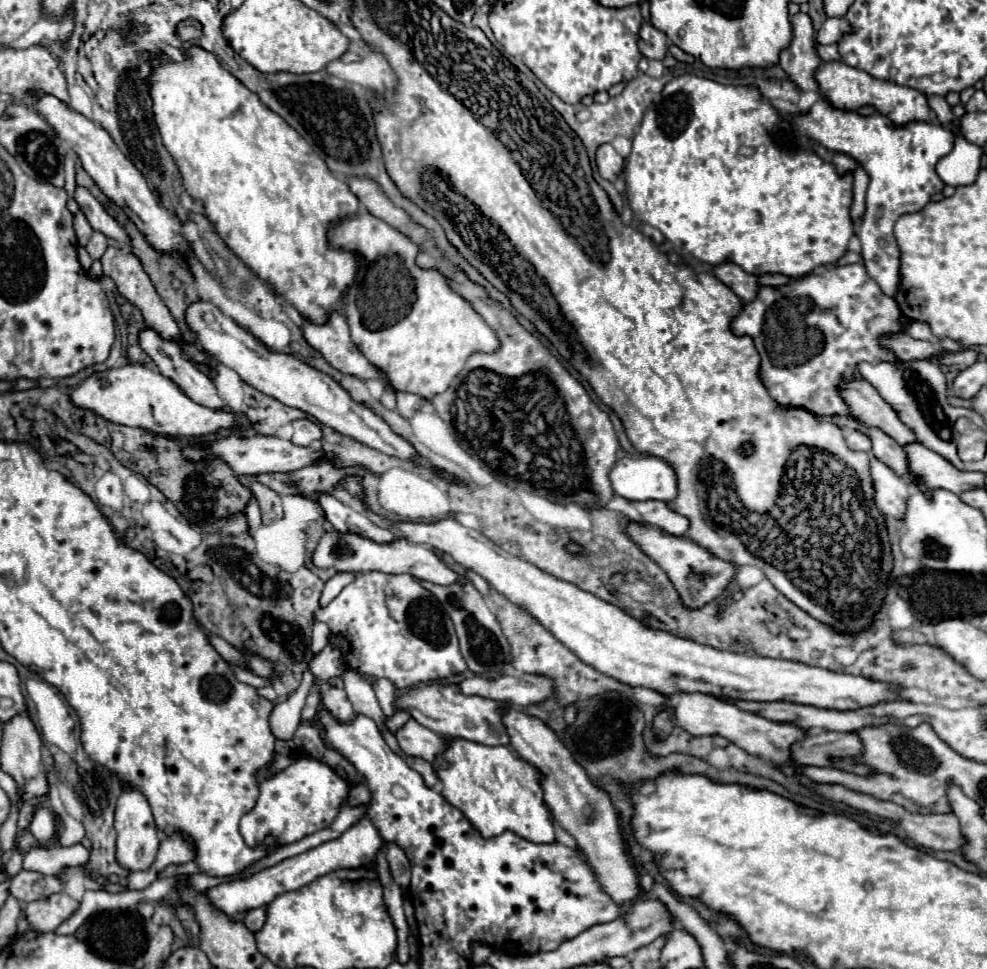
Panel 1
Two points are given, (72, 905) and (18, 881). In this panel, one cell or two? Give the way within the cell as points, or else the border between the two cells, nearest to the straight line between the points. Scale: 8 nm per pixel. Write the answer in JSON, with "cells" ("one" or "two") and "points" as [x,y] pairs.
{"cells":"two","points":[[23,904],[34,902],[37,900],[44,900],[45,898],[52,896],[53,894],[58,894],[59,892],[64,891]]}

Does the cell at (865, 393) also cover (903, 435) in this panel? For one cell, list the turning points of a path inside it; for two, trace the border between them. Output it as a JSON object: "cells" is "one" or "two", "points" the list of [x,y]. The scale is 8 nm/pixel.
{"cells":"one","points":[[888,416]]}

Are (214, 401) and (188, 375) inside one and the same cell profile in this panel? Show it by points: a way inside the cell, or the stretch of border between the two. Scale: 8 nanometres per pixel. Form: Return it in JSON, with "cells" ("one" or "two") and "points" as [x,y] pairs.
{"cells":"one","points":[[189,383]]}

